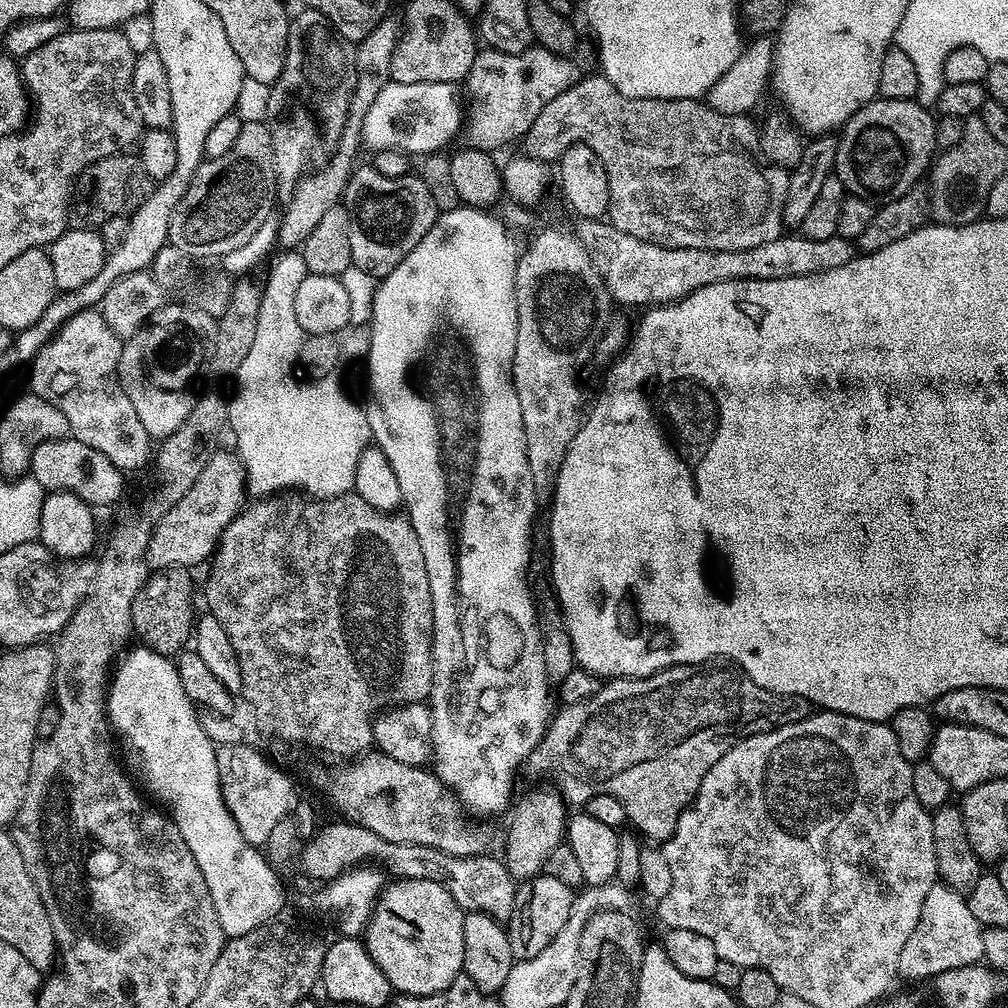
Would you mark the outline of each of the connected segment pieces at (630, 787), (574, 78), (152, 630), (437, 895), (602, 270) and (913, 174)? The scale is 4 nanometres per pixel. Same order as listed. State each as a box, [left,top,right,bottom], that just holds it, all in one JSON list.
[[526,662,814,842],[466,46,582,150],[132,568,194,658],[362,878,464,996],[578,218,854,305],[834,98,936,202]]

